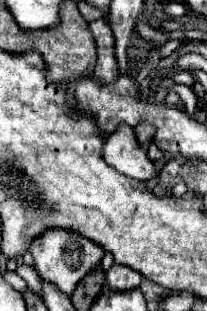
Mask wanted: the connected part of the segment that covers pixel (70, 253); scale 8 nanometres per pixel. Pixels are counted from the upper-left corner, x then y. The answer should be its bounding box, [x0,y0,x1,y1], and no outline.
[31,230,103,294]

